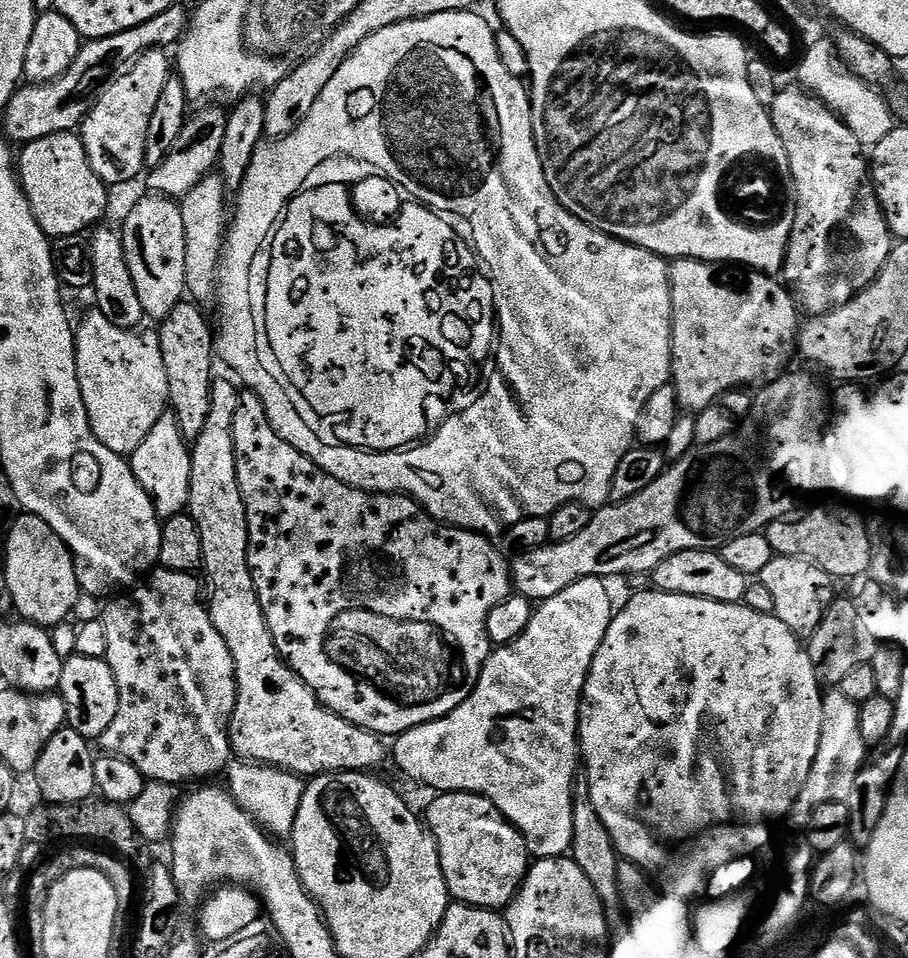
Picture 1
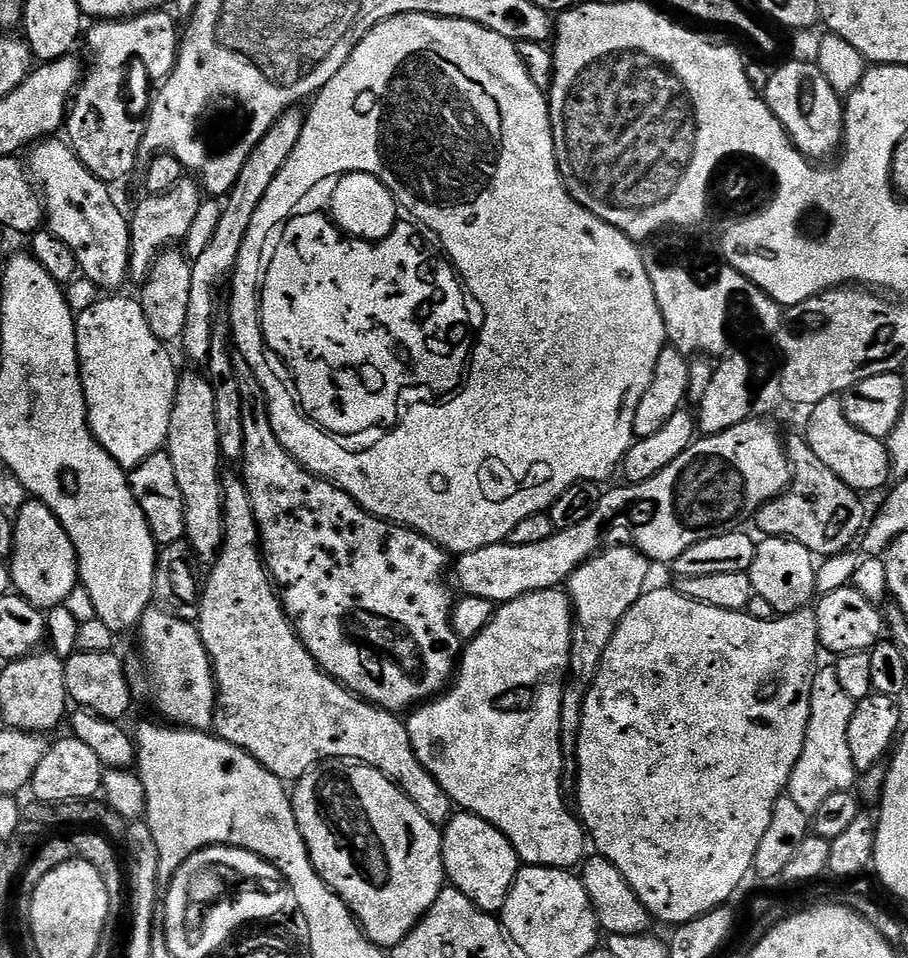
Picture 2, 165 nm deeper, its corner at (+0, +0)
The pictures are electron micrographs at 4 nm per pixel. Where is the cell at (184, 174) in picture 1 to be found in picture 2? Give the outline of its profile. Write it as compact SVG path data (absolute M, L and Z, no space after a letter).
M195 179L179 180L170 190L157 196L145 195L144 201L130 212L130 262L128 263L129 277L134 281L143 282L148 279L150 270L161 252L179 245L187 238L190 226L197 217L202 203L202 188Z

